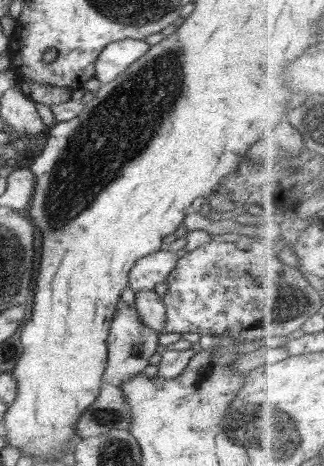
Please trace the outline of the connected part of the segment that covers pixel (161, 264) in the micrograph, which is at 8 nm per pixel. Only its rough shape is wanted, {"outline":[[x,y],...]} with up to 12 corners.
{"outline":[[162,249],[138,259],[128,286],[154,290],[176,267],[179,253]]}

